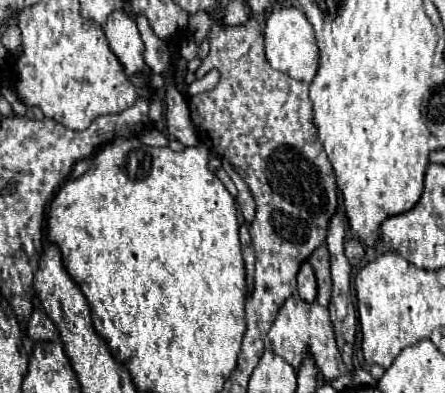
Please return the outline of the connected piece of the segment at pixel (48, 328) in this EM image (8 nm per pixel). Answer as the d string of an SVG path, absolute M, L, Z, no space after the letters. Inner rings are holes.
M37 308L33 312L29 326L27 326L27 332L29 332L29 338L35 340L35 342L41 342L41 340L57 342L59 340L59 332L57 332L55 324L51 322L51 318L45 314L43 308Z

